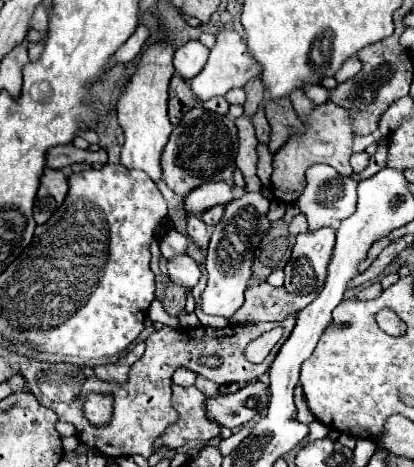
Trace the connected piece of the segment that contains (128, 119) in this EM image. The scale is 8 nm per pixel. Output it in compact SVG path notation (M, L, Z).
M161 43L151 45L143 53L137 73L131 77L129 85L125 87L117 103L117 119L125 135L125 143L121 149L121 163L129 169L145 171L155 183L163 179L161 153L171 135L171 123L167 117L167 89L169 89L169 79L173 77L173 73L175 73L173 49Z

